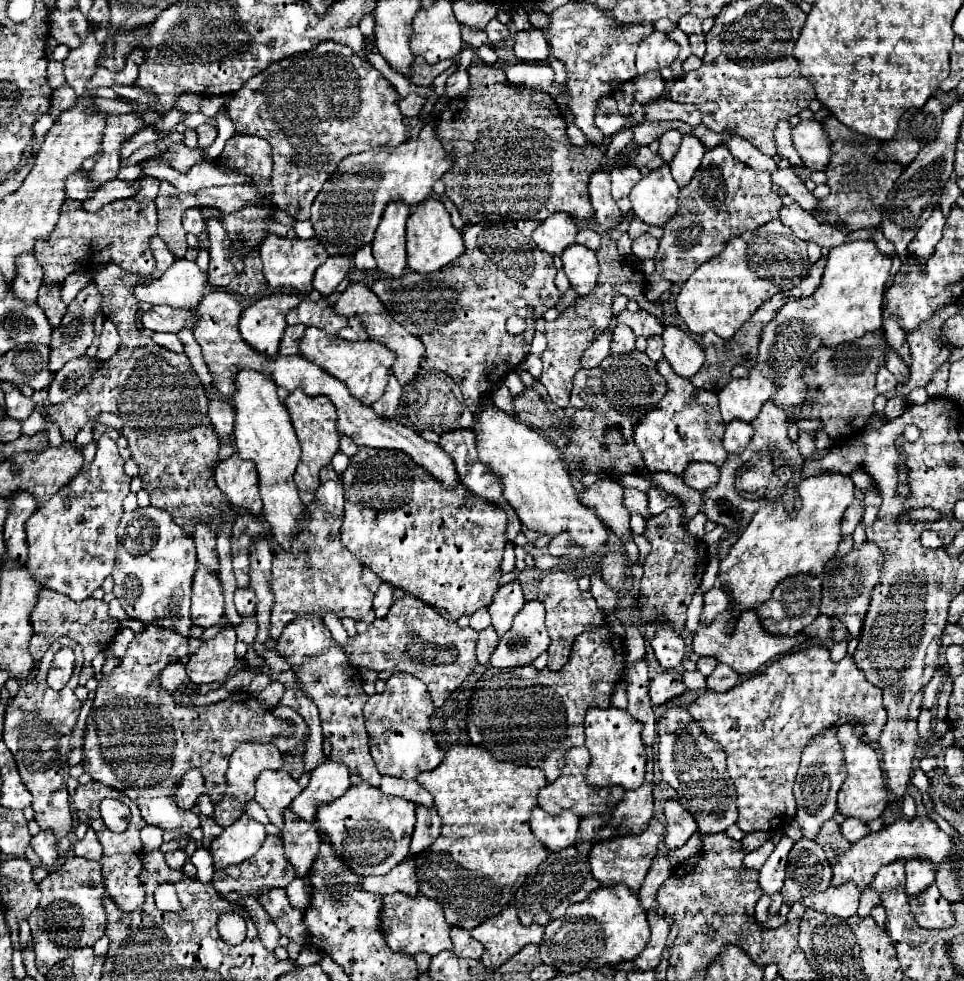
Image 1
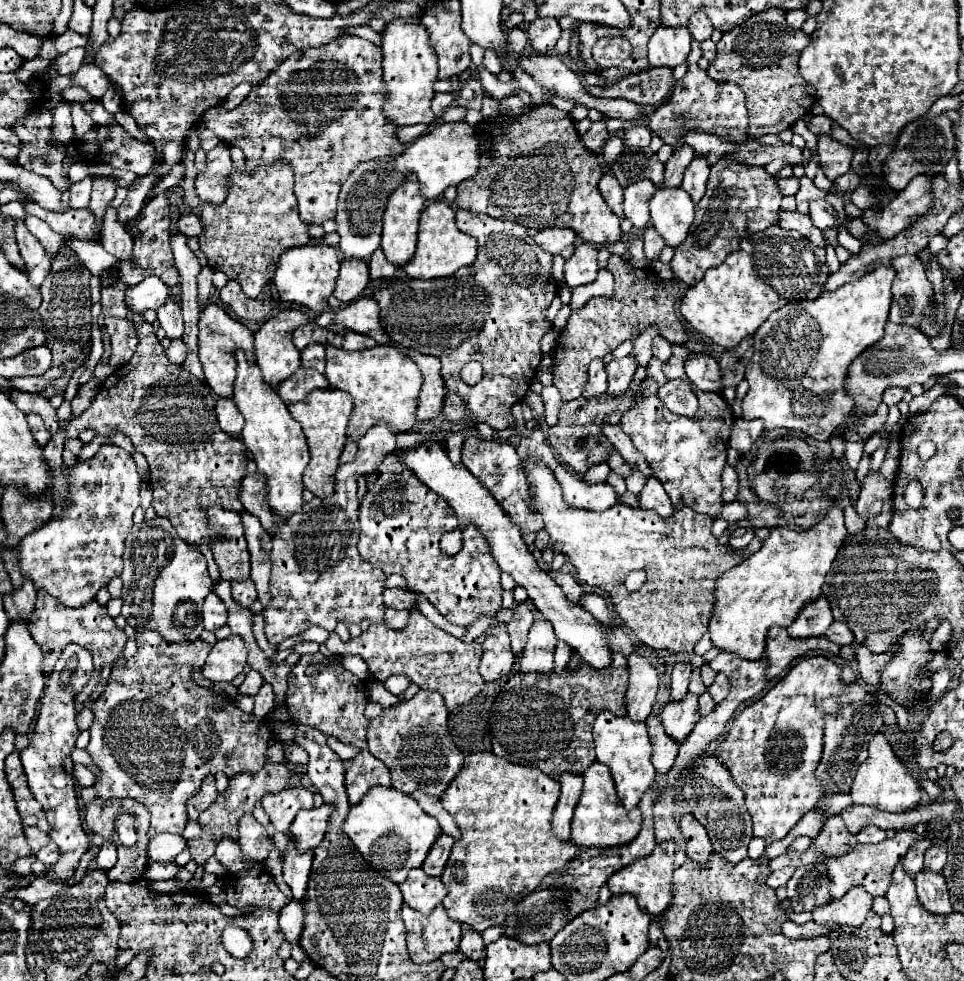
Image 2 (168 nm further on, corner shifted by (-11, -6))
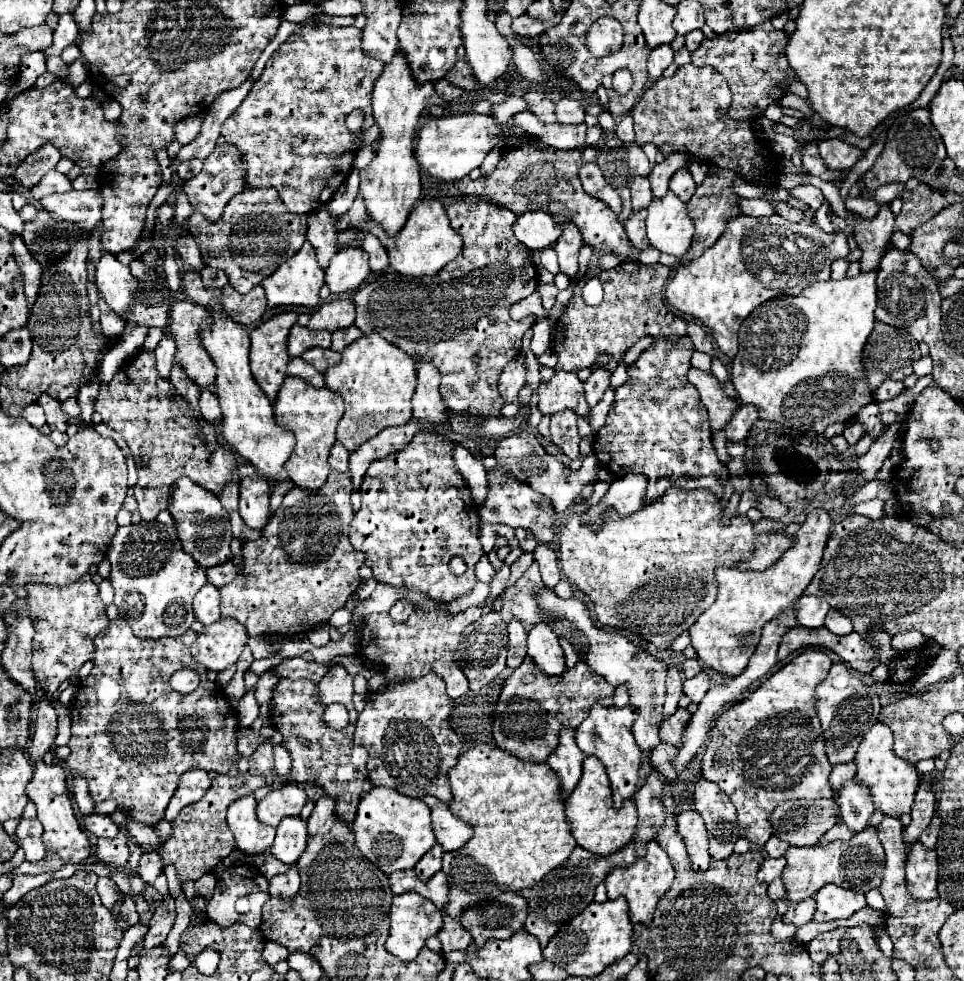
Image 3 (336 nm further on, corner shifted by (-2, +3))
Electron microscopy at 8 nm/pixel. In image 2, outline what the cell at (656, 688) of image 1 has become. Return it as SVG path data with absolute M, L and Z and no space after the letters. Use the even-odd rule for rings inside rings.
M687 693L679 703L669 701L661 711L661 723L667 735L671 735L679 743L691 733L691 727L695 727L699 719L701 719L699 703L697 695L693 693Z

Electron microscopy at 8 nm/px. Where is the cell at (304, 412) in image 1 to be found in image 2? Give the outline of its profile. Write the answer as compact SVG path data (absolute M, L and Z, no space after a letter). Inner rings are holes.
M315 389L303 401L291 403L287 407L289 407L291 417L301 423L303 433L307 437L309 453L311 453L311 461L303 473L303 485L319 499L327 499L333 495L335 471L339 467L339 457L347 443L347 423L349 423L349 415L353 409L353 399L351 395L343 391Z

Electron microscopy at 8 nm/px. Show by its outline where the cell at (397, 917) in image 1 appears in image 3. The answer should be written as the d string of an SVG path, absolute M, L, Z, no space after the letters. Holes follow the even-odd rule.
M414 892L394 896L390 908L390 934L386 940L386 950L402 962L412 962L418 956L420 948L424 946L426 938L436 936L440 928L442 928L442 912L430 900Z

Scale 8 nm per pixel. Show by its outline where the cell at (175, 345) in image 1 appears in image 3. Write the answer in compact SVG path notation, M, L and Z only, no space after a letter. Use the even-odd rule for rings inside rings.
M164 336L158 344L158 348L154 350L156 354L156 370L158 370L158 378L170 378L170 370L174 366L174 340L170 336Z

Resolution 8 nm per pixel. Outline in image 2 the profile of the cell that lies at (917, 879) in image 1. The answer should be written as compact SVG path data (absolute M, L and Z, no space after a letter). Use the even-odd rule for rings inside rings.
M931 845L925 851L925 871L943 873L945 863L947 863L947 847L945 845Z

